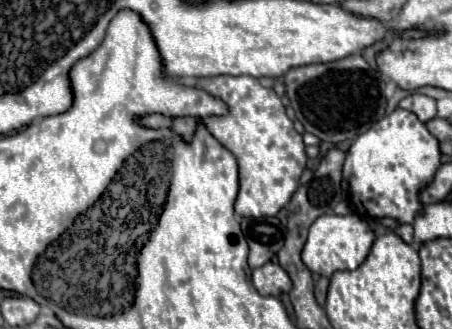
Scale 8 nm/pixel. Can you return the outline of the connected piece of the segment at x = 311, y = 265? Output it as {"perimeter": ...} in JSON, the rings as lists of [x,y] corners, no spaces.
{"perimeter":[[[325,214],[325,216],[319,216],[311,224],[301,258],[311,272],[317,272],[321,276],[331,276],[337,270],[355,270],[367,258],[373,240],[375,240],[373,230],[359,216],[355,216],[355,214],[349,214],[349,216]]]}

